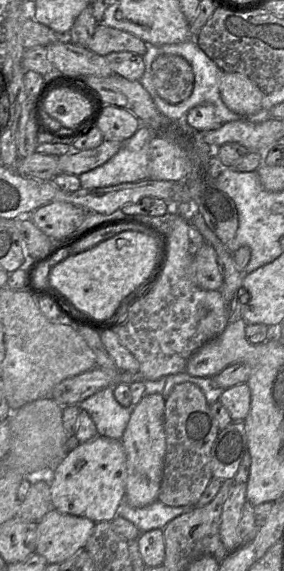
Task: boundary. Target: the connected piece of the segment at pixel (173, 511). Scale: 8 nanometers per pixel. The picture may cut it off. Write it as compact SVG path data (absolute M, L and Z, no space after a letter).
M158 499L146 507L134 508L122 501L118 507L118 516L133 523L143 533L152 529L163 530L171 520L189 512L194 507L190 505L167 506Z

